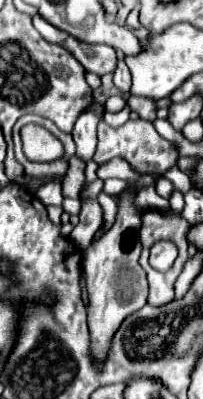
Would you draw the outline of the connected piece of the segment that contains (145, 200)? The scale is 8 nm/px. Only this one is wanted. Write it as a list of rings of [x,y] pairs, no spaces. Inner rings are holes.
[[[149,186],[141,189],[135,197],[136,206],[143,210],[147,208],[157,208],[159,210],[169,209],[169,200],[159,196],[155,190],[155,186]]]

